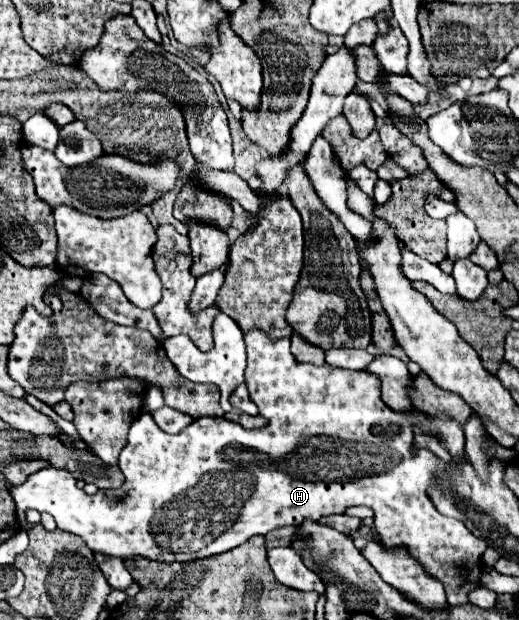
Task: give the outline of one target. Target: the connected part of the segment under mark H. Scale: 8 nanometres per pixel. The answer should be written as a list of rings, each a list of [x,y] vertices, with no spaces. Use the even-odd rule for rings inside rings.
[[[254,331],[252,335],[244,335],[244,341],[246,341],[246,349],[248,349],[248,367],[246,367],[246,383],[248,383],[248,391],[250,391],[250,397],[252,401],[258,405],[258,411],[262,413],[262,417],[268,419],[268,425],[262,427],[262,429],[244,429],[242,425],[238,423],[232,423],[228,419],[220,419],[218,425],[220,425],[220,431],[222,433],[212,433],[212,421],[194,421],[192,425],[188,425],[182,433],[178,435],[168,435],[164,433],[152,419],[150,413],[142,413],[134,425],[131,425],[128,432],[127,445],[122,449],[120,453],[120,467],[122,467],[122,473],[126,477],[124,485],[120,489],[98,489],[96,495],[88,495],[84,493],[82,489],[76,487],[76,481],[72,479],[72,473],[68,473],[66,469],[56,469],[56,467],[46,467],[38,473],[34,473],[32,477],[28,477],[26,485],[24,485],[24,507],[22,507],[22,487],[20,487],[20,511],[16,509],[16,515],[18,515],[18,521],[20,525],[24,527],[26,525],[26,511],[28,509],[36,509],[36,511],[47,512],[50,515],[54,515],[56,523],[60,529],[68,531],[68,533],[74,533],[78,537],[84,539],[84,543],[88,545],[88,549],[92,549],[94,553],[100,553],[100,555],[106,555],[106,557],[122,557],[122,559],[134,559],[134,557],[146,557],[146,559],[154,559],[154,561],[164,561],[164,563],[174,563],[174,561],[194,561],[194,559],[204,559],[204,557],[210,557],[210,555],[218,555],[218,553],[224,553],[224,551],[230,551],[242,543],[246,543],[252,535],[266,535],[268,531],[276,529],[276,527],[284,527],[284,525],[300,525],[304,523],[306,519],[312,519],[312,521],[318,521],[320,517],[326,517],[326,515],[341,514],[349,507],[366,505],[374,511],[374,529],[380,533],[382,537],[382,543],[384,545],[404,545],[408,547],[408,551],[428,569],[430,575],[438,577],[444,587],[446,587],[446,593],[448,593],[448,603],[468,603],[468,591],[472,591],[476,585],[480,585],[480,571],[482,571],[482,553],[486,551],[486,545],[484,541],[480,541],[478,537],[474,537],[470,533],[470,529],[466,525],[462,525],[462,521],[452,521],[450,517],[444,517],[436,511],[436,507],[432,505],[432,499],[428,497],[428,485],[434,485],[434,473],[438,471],[444,471],[444,469],[458,469],[464,459],[466,459],[466,453],[464,453],[464,445],[466,445],[466,437],[464,437],[464,431],[460,425],[456,425],[456,421],[452,421],[450,417],[432,417],[432,429],[424,429],[426,433],[434,433],[436,439],[448,449],[448,453],[452,455],[452,461],[440,461],[440,457],[436,457],[432,451],[428,449],[418,449],[414,451],[412,447],[412,433],[408,435],[408,427],[402,427],[404,423],[404,415],[398,415],[394,411],[388,409],[388,405],[384,405],[384,401],[380,399],[380,381],[366,373],[366,371],[350,371],[350,369],[340,369],[340,367],[332,367],[332,365],[322,365],[322,367],[316,367],[316,365],[310,365],[310,363],[298,363],[290,351],[290,339],[278,339],[278,341],[268,341],[266,335],[262,335],[260,331]],[[242,447],[246,449],[254,449],[254,451],[260,451],[260,453],[266,453],[268,457],[272,459],[242,459]],[[342,469],[364,469],[366,475],[362,477],[354,477],[354,473],[338,473]]]

